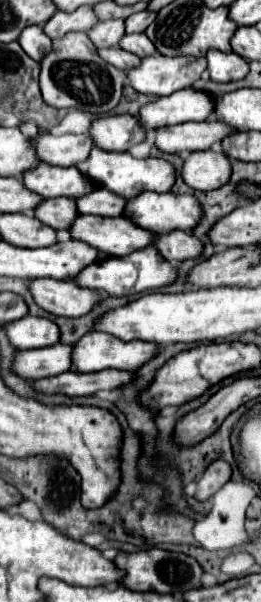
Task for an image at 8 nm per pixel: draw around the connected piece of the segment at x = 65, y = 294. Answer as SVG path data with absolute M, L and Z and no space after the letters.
M54 278L32 280L30 292L38 306L56 316L66 318L80 318L102 300L98 290L80 288L74 280L54 280Z

